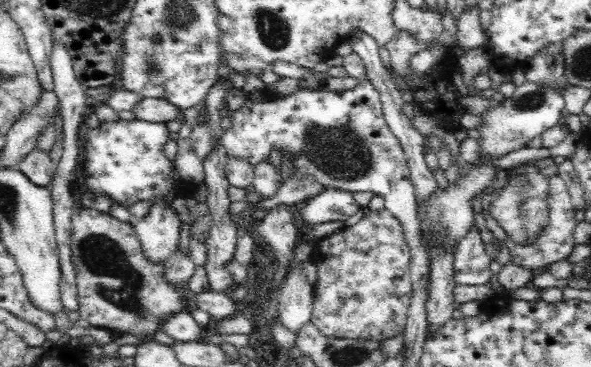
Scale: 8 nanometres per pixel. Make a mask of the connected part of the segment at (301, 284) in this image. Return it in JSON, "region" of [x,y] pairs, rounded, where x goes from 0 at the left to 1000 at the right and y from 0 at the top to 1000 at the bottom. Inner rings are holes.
{"region":[[[511,719],[497,725],[475,768],[470,866],[499,916],[518,880],[526,877],[530,793],[531,777],[521,768]]]}

